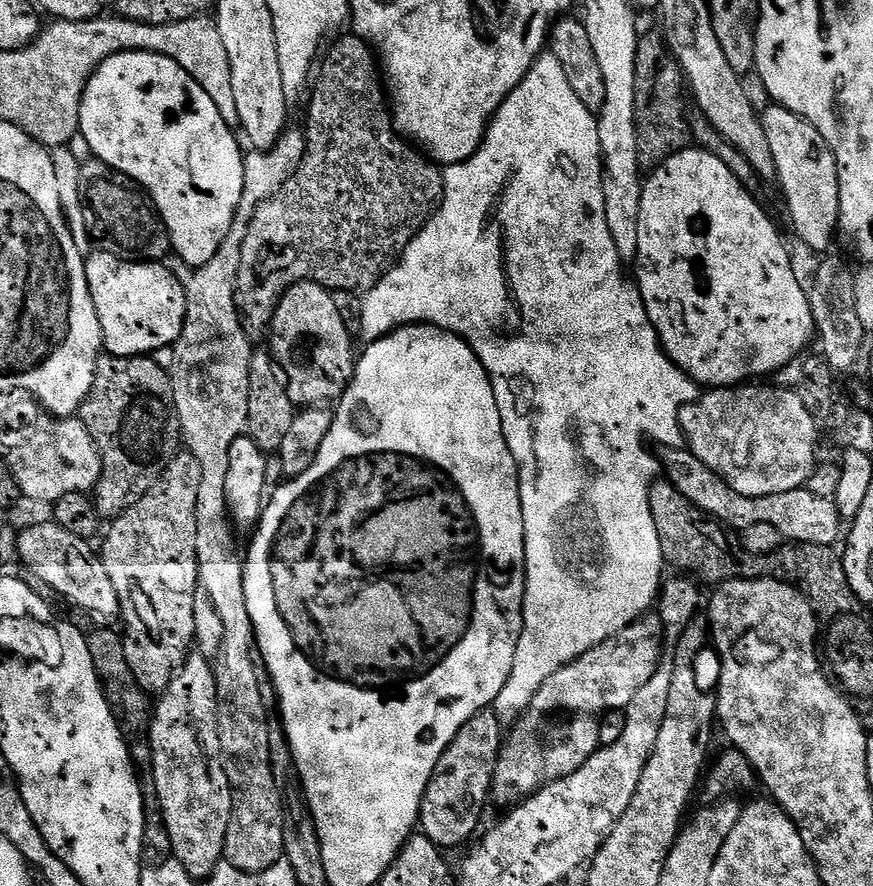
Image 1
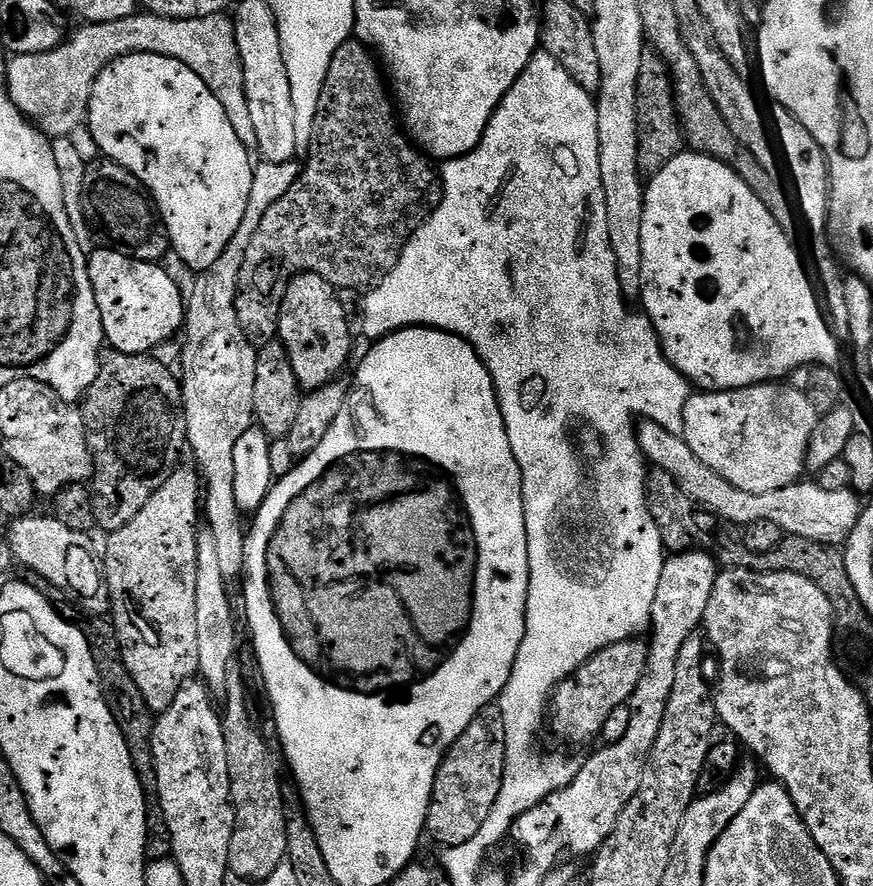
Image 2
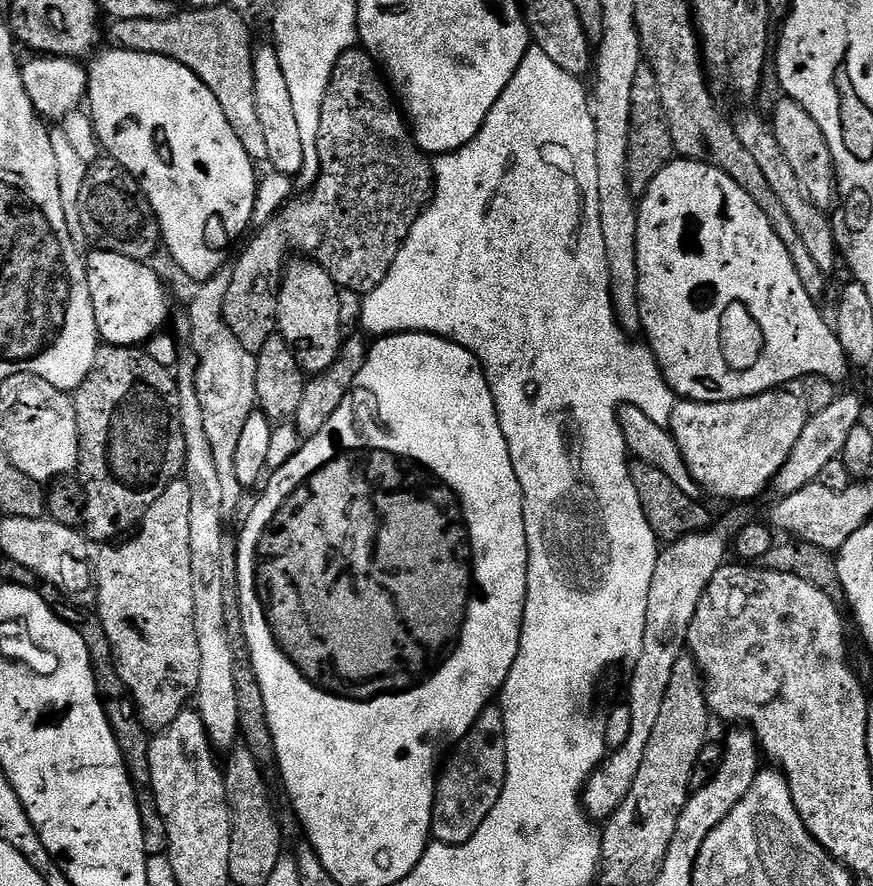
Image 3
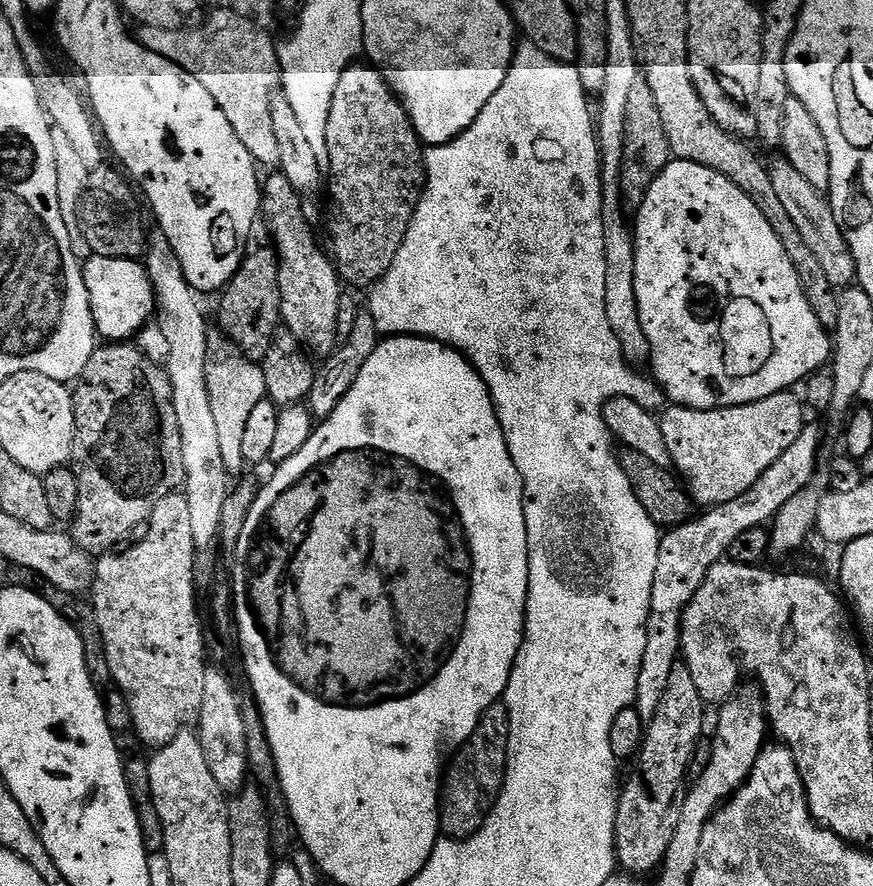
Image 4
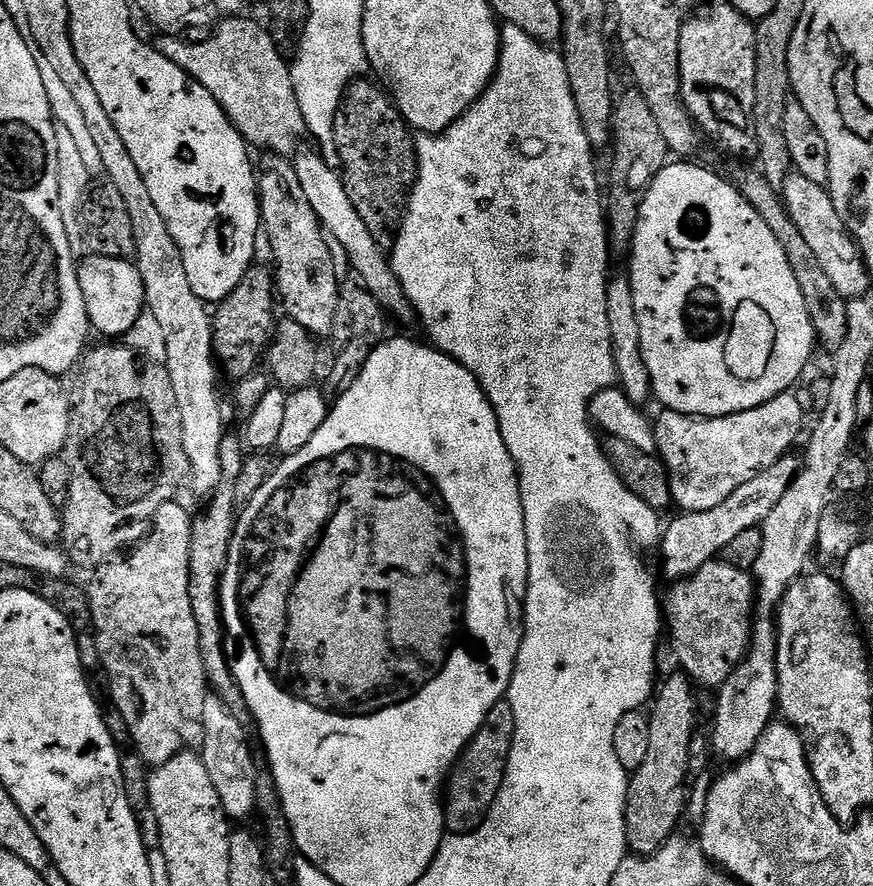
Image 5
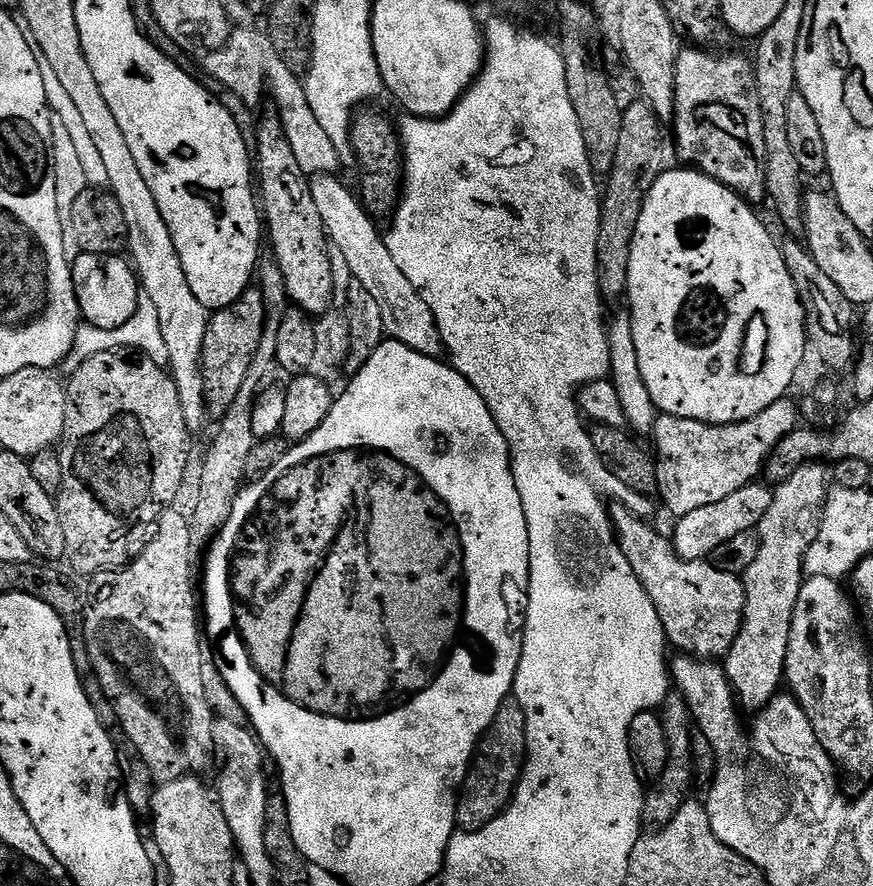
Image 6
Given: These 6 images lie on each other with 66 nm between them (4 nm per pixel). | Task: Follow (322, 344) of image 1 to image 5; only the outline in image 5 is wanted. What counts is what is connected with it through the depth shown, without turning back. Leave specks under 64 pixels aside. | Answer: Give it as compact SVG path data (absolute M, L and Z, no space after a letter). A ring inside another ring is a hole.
M268 156L264 165L258 168L258 195L260 198L260 223L263 235L268 235L268 244L272 247L272 256L276 259L274 267L274 288L278 293L279 303L286 311L287 319L298 322L313 336L327 337L332 330L336 313L341 311L340 280L336 277L336 260L332 257L333 245L323 228L320 227L318 214L314 214L314 206L306 199L302 191L302 182L298 182L295 163L284 156Z

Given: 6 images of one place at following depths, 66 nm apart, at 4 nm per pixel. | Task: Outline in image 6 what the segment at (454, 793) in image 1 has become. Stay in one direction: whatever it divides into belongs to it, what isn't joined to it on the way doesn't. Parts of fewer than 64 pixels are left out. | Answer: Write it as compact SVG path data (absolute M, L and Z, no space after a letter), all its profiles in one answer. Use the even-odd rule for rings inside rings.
M512 698L505 700L498 714L494 714L494 722L490 722L490 726L476 743L476 751L472 753L463 777L462 794L456 798L456 826L459 831L482 830L482 826L486 826L508 807L522 766L524 730L524 715L519 704Z

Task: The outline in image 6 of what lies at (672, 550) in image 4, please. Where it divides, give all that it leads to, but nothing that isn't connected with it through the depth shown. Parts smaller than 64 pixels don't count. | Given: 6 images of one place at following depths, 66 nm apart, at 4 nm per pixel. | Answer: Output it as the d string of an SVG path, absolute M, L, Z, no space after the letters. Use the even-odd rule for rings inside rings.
M753 482L742 490L734 490L730 498L722 498L722 502L713 502L711 506L702 506L690 514L679 517L675 521L676 529L670 532L673 548L683 560L708 560L722 542L730 542L734 534L751 532L759 525L762 514L770 508L772 488L767 483Z

